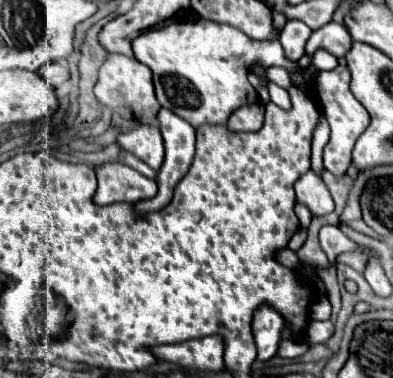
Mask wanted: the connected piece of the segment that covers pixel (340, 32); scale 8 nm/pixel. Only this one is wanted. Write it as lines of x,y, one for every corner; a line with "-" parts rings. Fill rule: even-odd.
330,22
330,24
326,24
326,26
312,32
312,36
306,42
304,54
308,58
312,58
316,50
324,48
330,54
334,54
336,58
342,58
350,50
350,44
352,44
352,38
350,38
346,26
338,24
338,22

